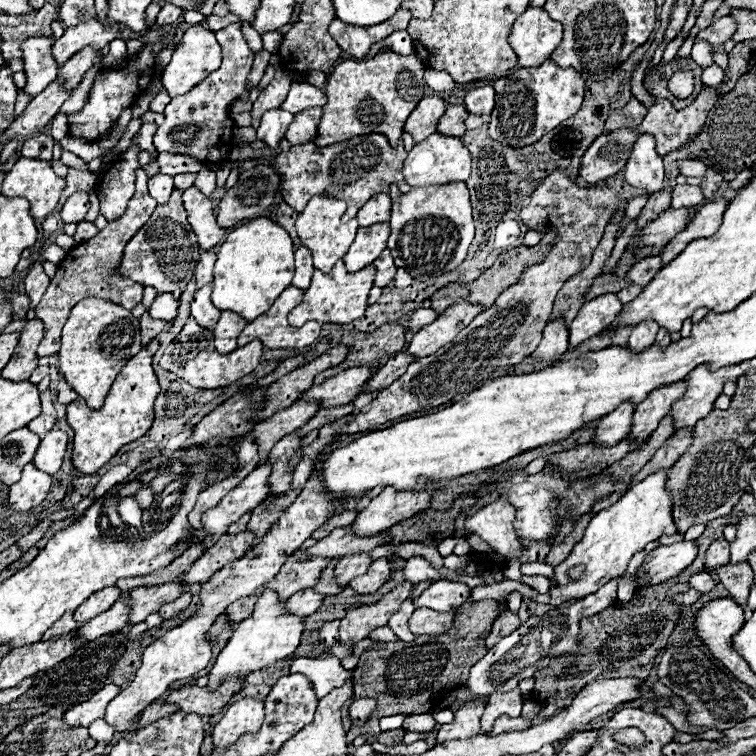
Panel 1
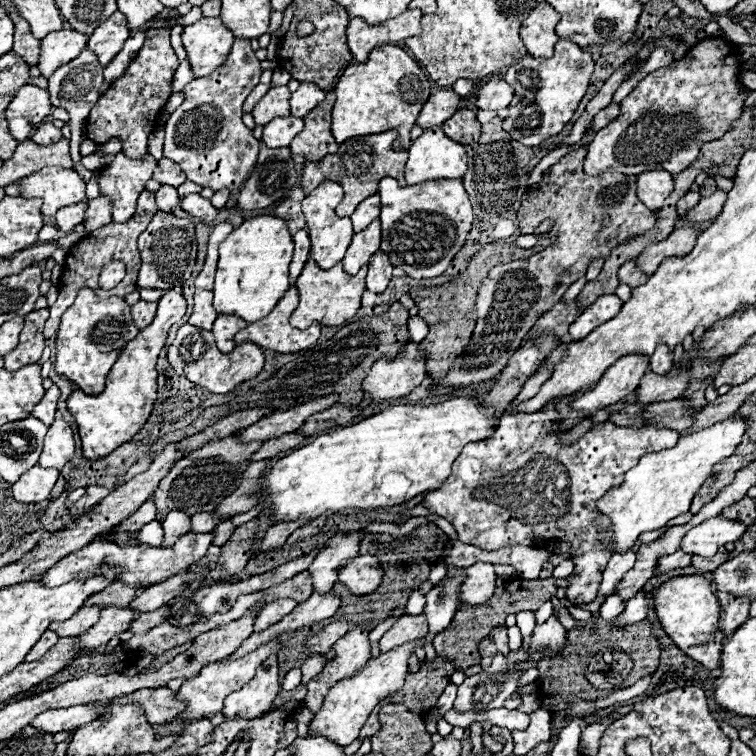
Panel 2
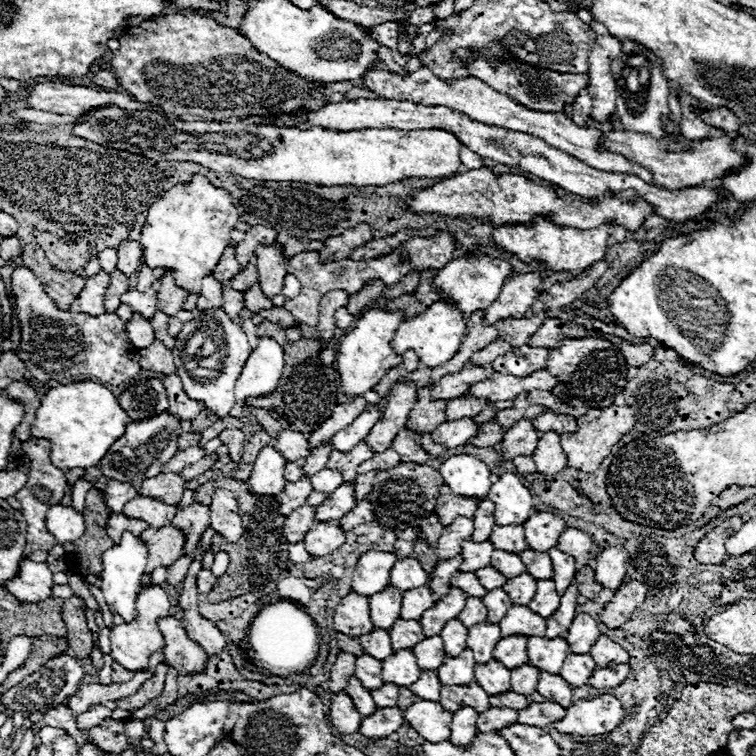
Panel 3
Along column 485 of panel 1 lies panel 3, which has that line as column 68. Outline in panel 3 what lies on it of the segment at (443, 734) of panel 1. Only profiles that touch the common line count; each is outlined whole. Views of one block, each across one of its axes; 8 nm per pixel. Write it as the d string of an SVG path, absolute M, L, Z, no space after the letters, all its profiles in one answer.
M136 672L134 678L128 684L110 684L110 686L102 686L102 684L82 684L74 696L68 698L68 708L72 712L72 716L80 716L84 714L90 706L94 704L104 704L108 700L118 702L122 698L128 698L136 692L136 688L140 688L152 674L150 672Z

